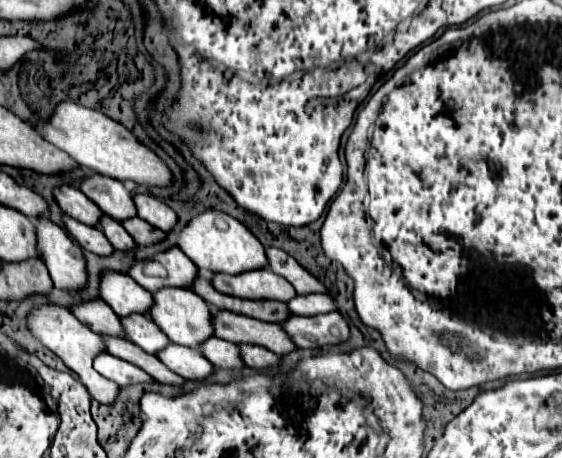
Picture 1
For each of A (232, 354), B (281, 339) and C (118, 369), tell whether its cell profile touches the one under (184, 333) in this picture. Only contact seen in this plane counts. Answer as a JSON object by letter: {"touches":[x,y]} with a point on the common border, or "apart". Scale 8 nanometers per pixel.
{"A":{"touches":[206,340]},"B":{"touches":[212,323]},"C":"apart"}

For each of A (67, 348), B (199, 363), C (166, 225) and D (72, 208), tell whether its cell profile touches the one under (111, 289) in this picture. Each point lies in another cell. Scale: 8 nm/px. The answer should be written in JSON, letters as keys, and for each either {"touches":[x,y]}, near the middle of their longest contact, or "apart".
{"A":"apart","B":"apart","C":"apart","D":"apart"}

